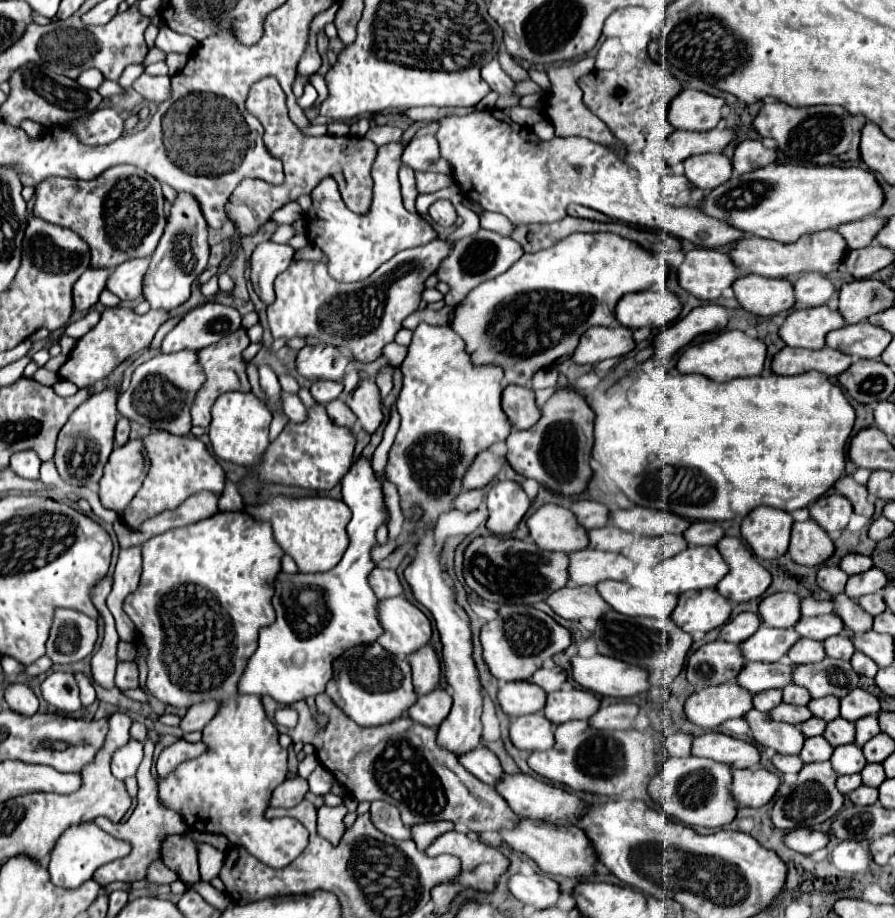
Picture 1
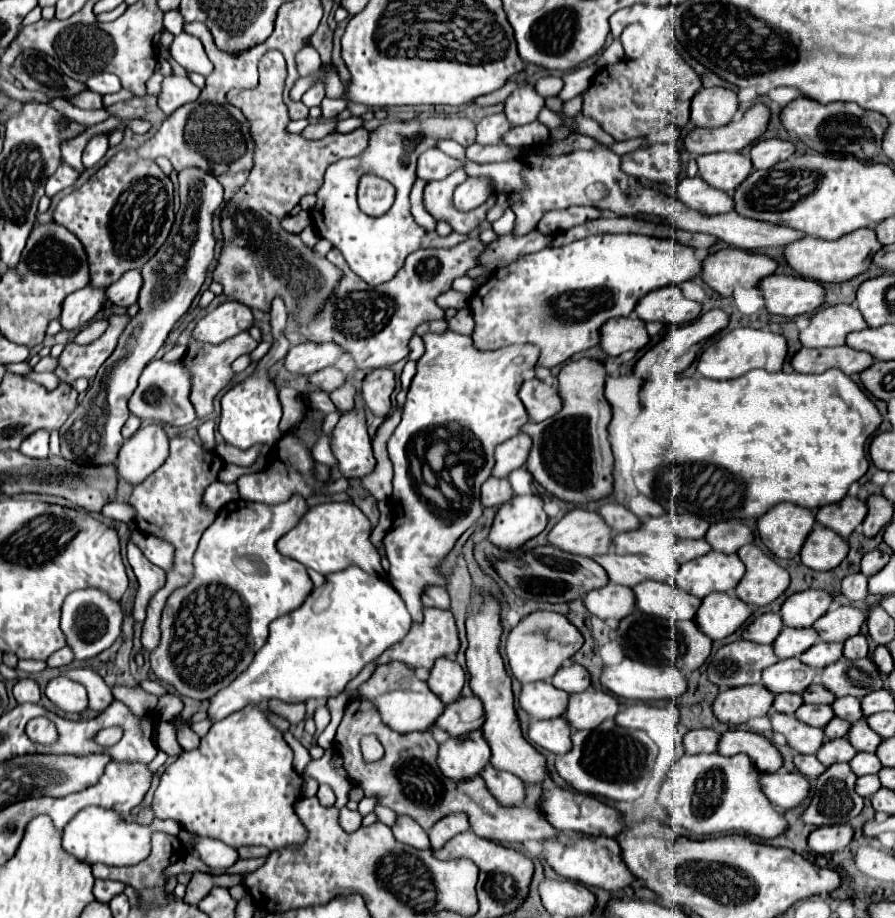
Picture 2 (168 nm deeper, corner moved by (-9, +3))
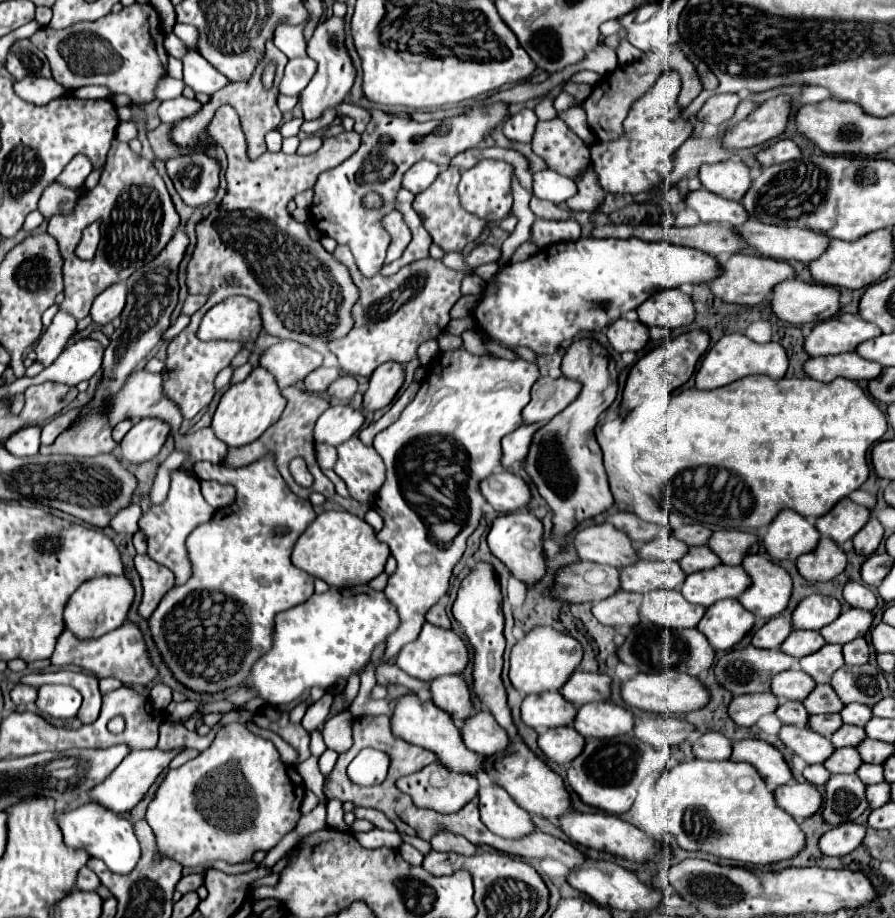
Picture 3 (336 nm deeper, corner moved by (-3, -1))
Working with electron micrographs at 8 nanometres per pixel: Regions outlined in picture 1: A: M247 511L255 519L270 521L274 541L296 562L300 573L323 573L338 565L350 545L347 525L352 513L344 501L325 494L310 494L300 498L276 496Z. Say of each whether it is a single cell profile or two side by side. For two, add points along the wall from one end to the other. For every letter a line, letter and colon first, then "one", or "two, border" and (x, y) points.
A: one

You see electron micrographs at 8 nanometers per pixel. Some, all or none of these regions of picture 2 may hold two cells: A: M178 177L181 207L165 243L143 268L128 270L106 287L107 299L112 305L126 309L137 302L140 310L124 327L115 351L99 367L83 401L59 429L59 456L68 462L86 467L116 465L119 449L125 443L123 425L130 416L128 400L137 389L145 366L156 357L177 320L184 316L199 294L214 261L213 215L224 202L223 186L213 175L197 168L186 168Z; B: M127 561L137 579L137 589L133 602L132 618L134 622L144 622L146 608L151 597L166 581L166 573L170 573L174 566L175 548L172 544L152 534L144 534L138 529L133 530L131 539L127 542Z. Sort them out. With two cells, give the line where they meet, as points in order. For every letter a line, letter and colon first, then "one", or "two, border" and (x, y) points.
A: two, border (140, 269), (142, 285), (137, 301)
B: two, border (131, 538), (150, 561), (166, 572)

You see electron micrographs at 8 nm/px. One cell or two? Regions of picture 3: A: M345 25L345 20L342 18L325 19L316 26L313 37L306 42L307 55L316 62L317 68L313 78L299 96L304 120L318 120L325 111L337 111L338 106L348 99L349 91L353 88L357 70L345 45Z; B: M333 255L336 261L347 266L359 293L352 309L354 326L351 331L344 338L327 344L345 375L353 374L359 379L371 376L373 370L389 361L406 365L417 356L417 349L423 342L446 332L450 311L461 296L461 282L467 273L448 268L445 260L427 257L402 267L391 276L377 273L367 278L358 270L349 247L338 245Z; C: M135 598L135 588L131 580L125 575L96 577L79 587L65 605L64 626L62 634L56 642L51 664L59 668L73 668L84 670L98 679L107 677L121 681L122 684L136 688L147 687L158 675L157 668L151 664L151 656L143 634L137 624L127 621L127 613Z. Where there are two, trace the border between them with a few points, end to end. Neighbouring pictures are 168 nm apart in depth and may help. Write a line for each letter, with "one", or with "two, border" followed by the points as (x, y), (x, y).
A: one
B: one
C: two, border (126, 621), (98, 637), (84, 639), (78, 638), (66, 629)

